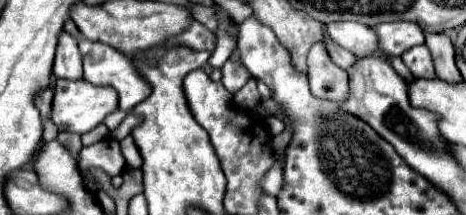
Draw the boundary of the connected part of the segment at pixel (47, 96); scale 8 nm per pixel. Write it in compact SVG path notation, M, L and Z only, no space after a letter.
M47 86L43 90L39 90L39 94L35 94L35 106L41 112L41 118L49 116L49 108L51 108L51 98L53 98L53 88Z

